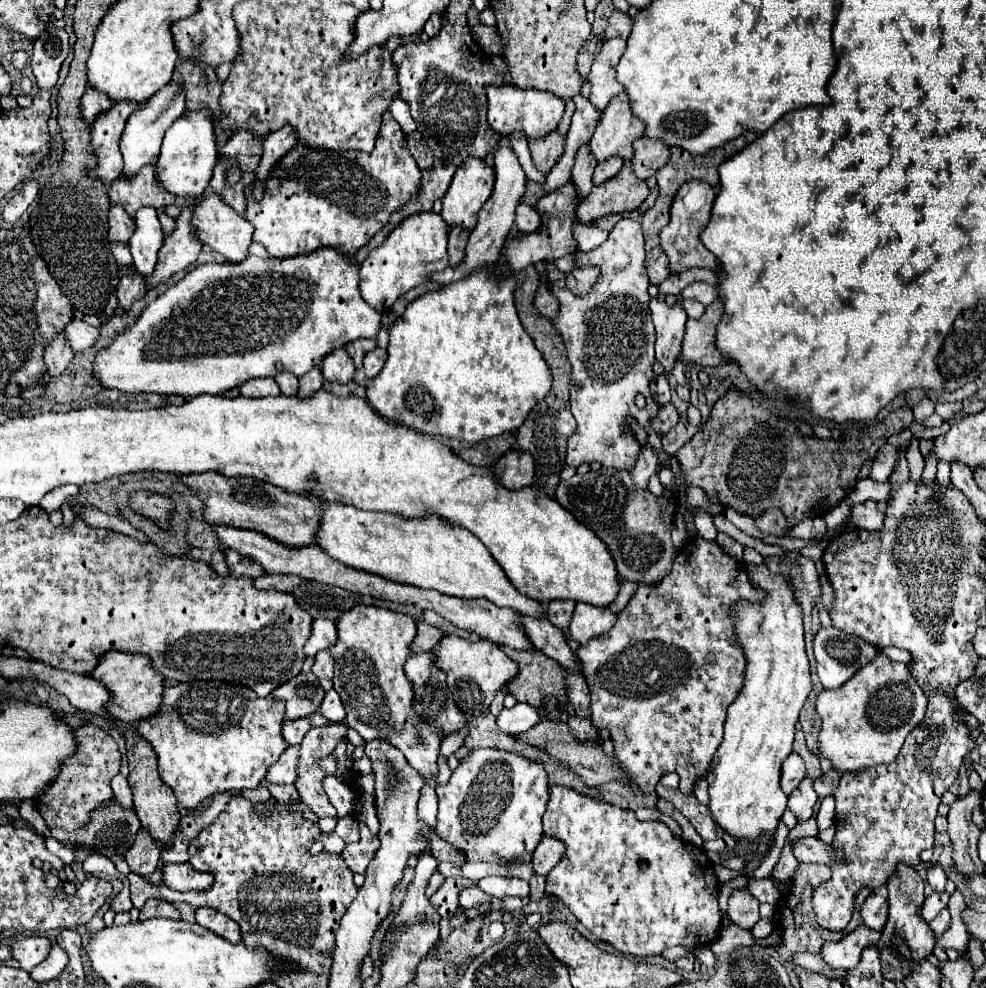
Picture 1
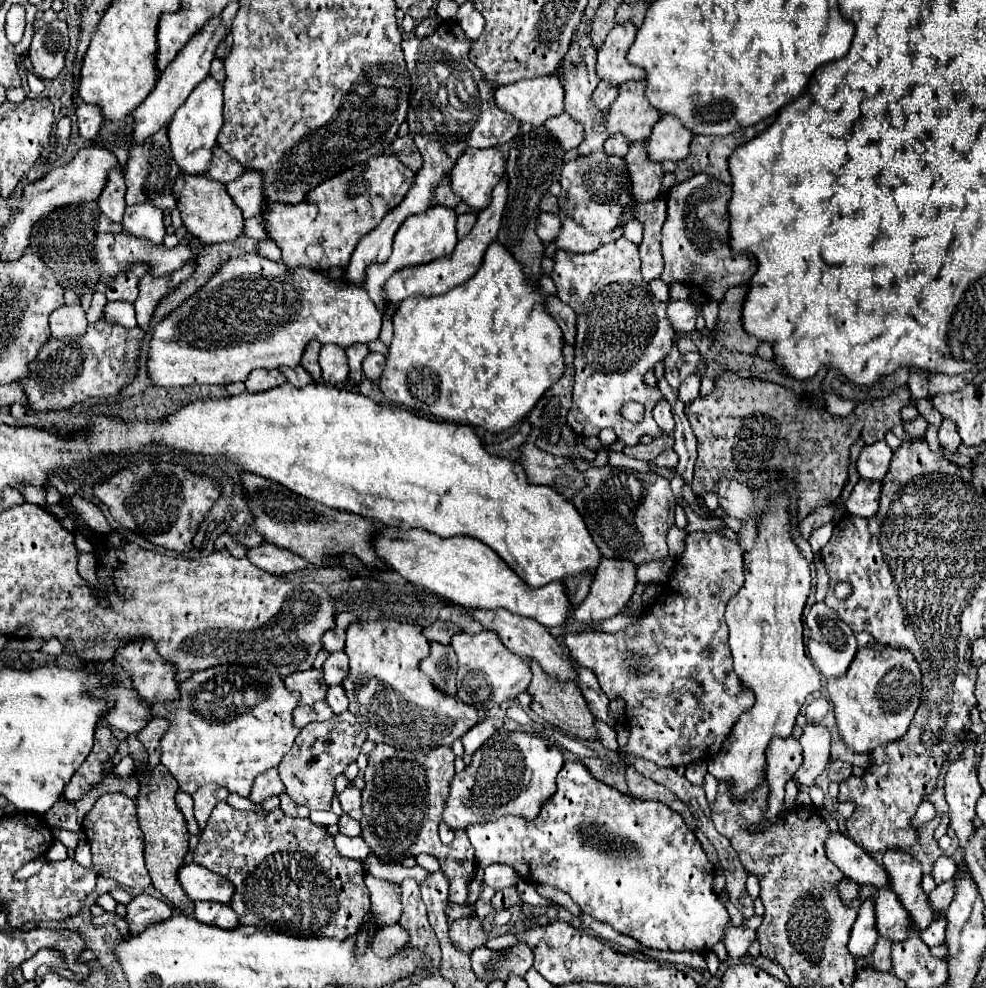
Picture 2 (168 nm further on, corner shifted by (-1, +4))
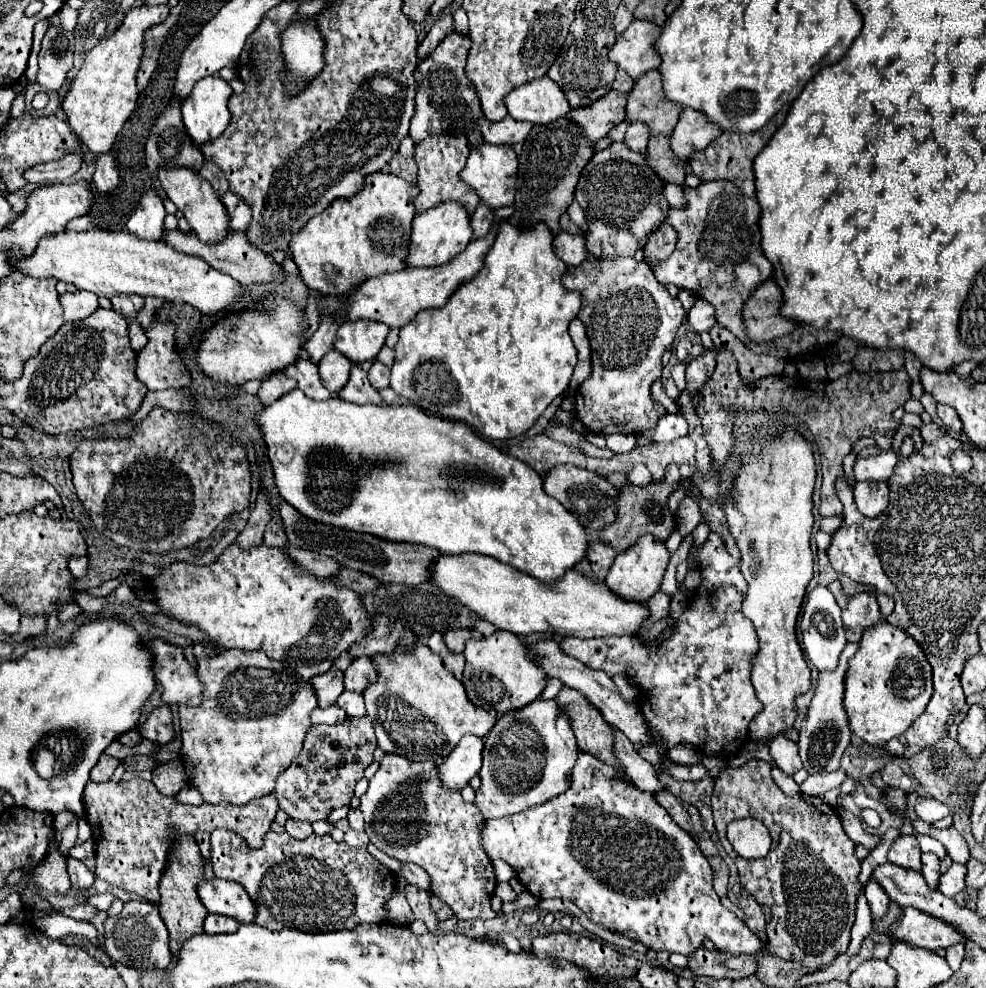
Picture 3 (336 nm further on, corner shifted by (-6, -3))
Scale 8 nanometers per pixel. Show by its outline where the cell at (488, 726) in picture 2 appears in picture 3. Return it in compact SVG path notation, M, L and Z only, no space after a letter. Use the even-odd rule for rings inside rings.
M471 734L463 736L455 750L439 764L439 780L443 780L443 788L463 790L481 768L481 750L481 738Z

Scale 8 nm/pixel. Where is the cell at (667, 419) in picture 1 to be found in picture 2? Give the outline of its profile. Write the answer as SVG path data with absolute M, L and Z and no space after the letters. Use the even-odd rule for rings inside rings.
M690 375L678 389L678 397L684 405L690 405L696 397L700 395L700 377L698 375Z

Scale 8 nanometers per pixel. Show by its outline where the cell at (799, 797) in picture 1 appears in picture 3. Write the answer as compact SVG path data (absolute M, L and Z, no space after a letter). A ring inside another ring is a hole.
M847 644L843 650L843 656L839 656L839 668L831 672L817 672L817 682L813 688L813 698L807 710L807 716L803 720L803 726L799 730L799 756L803 760L803 766L809 774L827 774L839 768L841 756L845 748L851 744L851 728L847 724L847 712L843 708L843 680L847 672L849 658L857 652L857 644Z

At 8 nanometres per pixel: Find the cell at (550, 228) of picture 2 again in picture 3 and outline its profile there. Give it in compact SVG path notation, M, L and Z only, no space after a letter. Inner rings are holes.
M567 232L557 234L553 240L555 254L569 266L579 266L579 264L591 260L591 254L585 248L585 238L583 238L583 242L581 242L581 238L583 236L579 236L579 234L567 234Z

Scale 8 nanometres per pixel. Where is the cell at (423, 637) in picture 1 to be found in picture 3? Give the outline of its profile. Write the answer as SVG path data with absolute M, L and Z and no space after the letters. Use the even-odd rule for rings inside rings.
M457 628L457 630L449 630L447 634L445 634L445 644L447 644L447 648L451 650L451 652L463 652L463 648L465 648L465 642L469 640L469 638L473 638L473 630L465 630L465 628Z

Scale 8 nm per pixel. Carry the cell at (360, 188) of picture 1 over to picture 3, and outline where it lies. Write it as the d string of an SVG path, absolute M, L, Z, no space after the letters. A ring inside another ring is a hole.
M375 172L365 178L365 188L359 194L353 198L339 198L325 214L313 216L305 228L293 236L289 246L299 266L301 280L321 294L343 294L365 278L407 268L411 220L415 218L413 200L417 194L419 188L415 184L393 174ZM381 222L397 228L371 228Z

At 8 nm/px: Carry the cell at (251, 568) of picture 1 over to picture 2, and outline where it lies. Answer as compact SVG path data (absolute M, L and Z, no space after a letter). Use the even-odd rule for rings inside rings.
M268 543L248 549L246 559L252 565L256 565L258 569L272 573L272 575L282 575L282 573L290 573L290 571L308 567L308 563L302 557L298 557L286 549L280 549L276 545L268 545Z

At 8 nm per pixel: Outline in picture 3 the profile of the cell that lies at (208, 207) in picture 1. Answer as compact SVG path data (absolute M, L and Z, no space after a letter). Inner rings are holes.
M159 168L157 178L159 178L161 188L165 190L167 198L185 214L191 230L199 236L201 242L215 244L215 242L223 240L223 236L229 230L229 216L227 216L227 210L221 204L219 196L213 192L211 184L205 178L201 178L197 172L193 172L189 168L171 168L171 170Z

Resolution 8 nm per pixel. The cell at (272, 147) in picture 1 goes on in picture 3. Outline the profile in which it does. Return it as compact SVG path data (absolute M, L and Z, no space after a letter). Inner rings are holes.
M225 192L219 200L223 202L223 206L225 206L225 210L227 210L229 218L231 218L229 228L245 232L245 228L247 228L247 224L251 220L251 208L247 208L247 204L243 204L241 198L237 200L237 196L231 194L231 192Z

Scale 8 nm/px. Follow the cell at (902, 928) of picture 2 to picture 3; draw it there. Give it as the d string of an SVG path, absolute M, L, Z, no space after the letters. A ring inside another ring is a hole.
M903 908L903 918L893 926L895 938L929 950L947 948L951 944L963 942L963 936L951 928L951 924L941 924L943 920L935 920L925 912L915 908Z

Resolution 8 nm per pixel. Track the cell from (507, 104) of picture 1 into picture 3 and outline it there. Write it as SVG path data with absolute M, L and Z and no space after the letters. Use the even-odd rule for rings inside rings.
M547 76L535 78L505 96L509 116L531 124L549 124L569 112L563 90Z

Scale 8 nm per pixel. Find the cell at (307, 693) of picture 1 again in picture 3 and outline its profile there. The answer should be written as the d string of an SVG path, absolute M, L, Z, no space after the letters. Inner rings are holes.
M331 668L329 672L311 678L311 684L315 688L315 694L317 694L317 700L319 700L321 708L327 708L327 706L335 704L339 694L345 690L343 688L343 672L337 670L337 668Z

